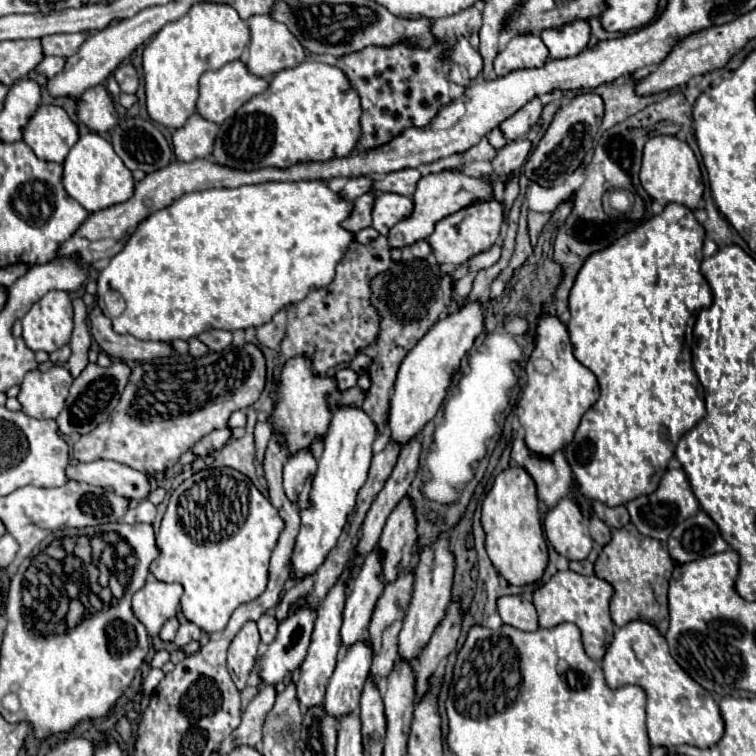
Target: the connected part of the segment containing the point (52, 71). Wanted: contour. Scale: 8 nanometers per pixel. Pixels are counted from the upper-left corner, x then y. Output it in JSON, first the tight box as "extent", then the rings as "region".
{"extent":[35,56,65,78],"region":[[[47,56],[47,58],[43,58],[43,62],[35,68],[37,72],[41,72],[41,74],[45,74],[47,78],[53,78],[55,74],[59,74],[63,68],[65,68],[65,58],[59,58],[59,56]]]}

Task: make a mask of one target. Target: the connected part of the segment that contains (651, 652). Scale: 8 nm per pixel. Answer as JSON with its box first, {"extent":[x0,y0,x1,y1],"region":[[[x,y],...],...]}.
{"extent":[603,620,725,748],"region":[[[633,620],[615,630],[613,642],[603,658],[605,680],[611,688],[637,684],[647,694],[647,732],[653,746],[679,746],[691,744],[697,748],[715,746],[723,732],[725,722],[719,704],[703,686],[699,686],[669,654],[665,636],[649,622]]]}

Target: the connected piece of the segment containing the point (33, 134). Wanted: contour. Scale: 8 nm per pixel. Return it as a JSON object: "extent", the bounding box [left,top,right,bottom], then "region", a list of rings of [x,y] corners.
{"extent":[23,106,79,164],"region":[[[41,106],[23,130],[23,140],[39,160],[63,164],[69,150],[79,140],[79,126],[61,106]]]}

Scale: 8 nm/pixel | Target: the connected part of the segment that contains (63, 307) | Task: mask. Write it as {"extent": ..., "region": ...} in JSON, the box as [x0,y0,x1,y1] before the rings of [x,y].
{"extent":[23,292,73,352],"region":[[[49,292],[43,300],[23,316],[23,340],[37,352],[53,350],[69,344],[73,330],[73,306],[67,292]]]}

